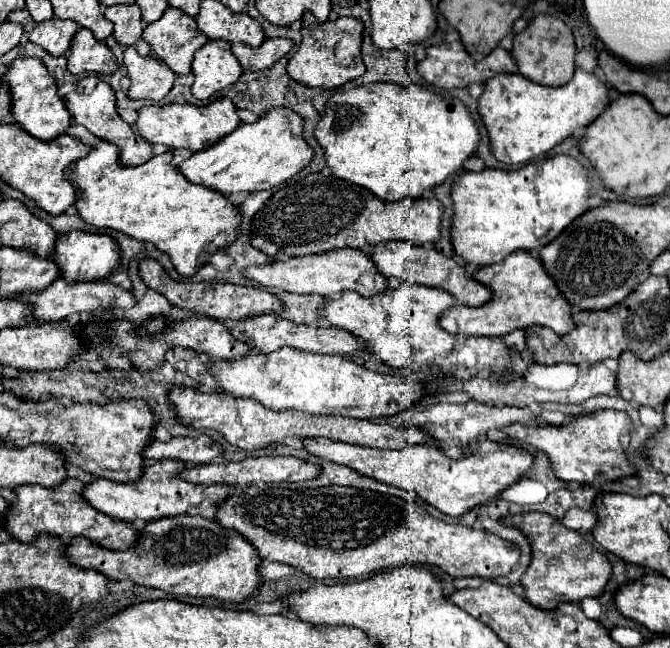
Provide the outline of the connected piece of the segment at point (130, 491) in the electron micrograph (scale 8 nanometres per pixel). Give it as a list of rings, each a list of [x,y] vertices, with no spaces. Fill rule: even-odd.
[[[160,460],[156,464],[148,464],[144,468],[144,474],[138,482],[132,484],[120,484],[120,482],[112,482],[112,480],[104,480],[98,478],[90,484],[86,484],[84,488],[84,498],[100,512],[118,518],[118,520],[126,520],[126,522],[152,522],[152,520],[160,520],[160,518],[170,518],[170,516],[180,516],[186,514],[192,506],[198,506],[204,498],[212,500],[214,504],[224,502],[232,490],[230,486],[220,486],[220,484],[212,484],[212,486],[202,486],[202,484],[192,484],[180,478],[180,474],[186,470],[186,466],[182,462],[176,460]]]

